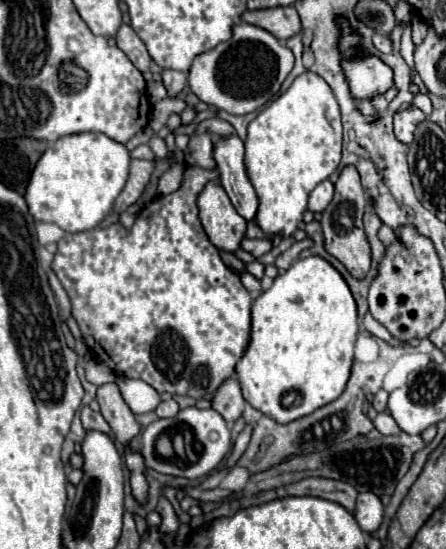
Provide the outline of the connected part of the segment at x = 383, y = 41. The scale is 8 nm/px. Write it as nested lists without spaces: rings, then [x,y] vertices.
[[[376,32],[374,38],[372,38],[372,42],[374,42],[374,46],[376,46],[378,52],[392,52],[392,38],[388,34]]]

